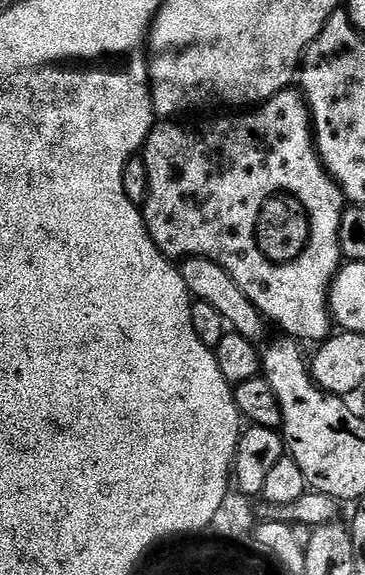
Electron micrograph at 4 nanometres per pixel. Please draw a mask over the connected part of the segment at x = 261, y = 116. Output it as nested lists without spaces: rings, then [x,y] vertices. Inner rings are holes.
[[[286,89],[280,91],[275,97],[271,97],[267,102],[254,106],[252,109],[242,110],[240,113],[221,113],[218,119],[213,119],[210,123],[201,123],[198,127],[180,127],[177,121],[161,121],[149,132],[147,141],[143,148],[143,158],[147,165],[147,181],[149,182],[149,200],[143,204],[143,214],[145,217],[145,227],[149,231],[151,241],[170,261],[184,261],[194,255],[201,255],[207,261],[215,261],[231,278],[243,293],[256,305],[257,310],[265,316],[270,324],[282,327],[286,336],[306,344],[320,345],[329,338],[334,330],[335,324],[332,315],[329,313],[329,287],[333,284],[333,279],[337,276],[337,270],[343,266],[341,250],[339,249],[339,221],[343,221],[343,213],[347,206],[345,194],[341,192],[341,187],[325,171],[325,166],[321,163],[321,158],[317,152],[317,144],[313,142],[313,128],[309,117],[309,107],[305,103],[305,96],[297,89]],[[279,194],[294,195],[299,197],[299,201],[309,203],[309,211],[313,211],[313,247],[309,247],[309,255],[305,259],[297,259],[293,267],[269,267],[257,251],[253,251],[253,219],[259,217],[259,209],[267,206],[272,195]]]

